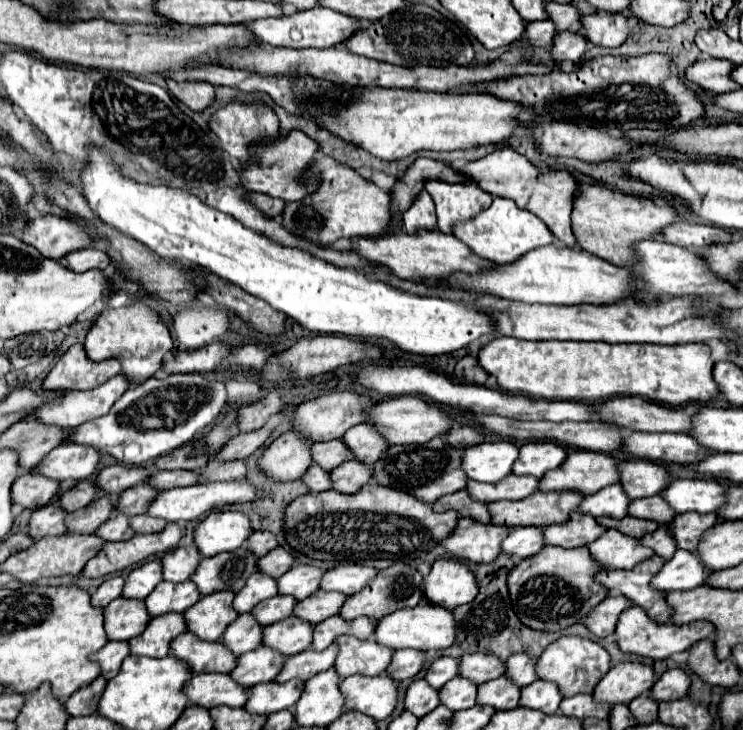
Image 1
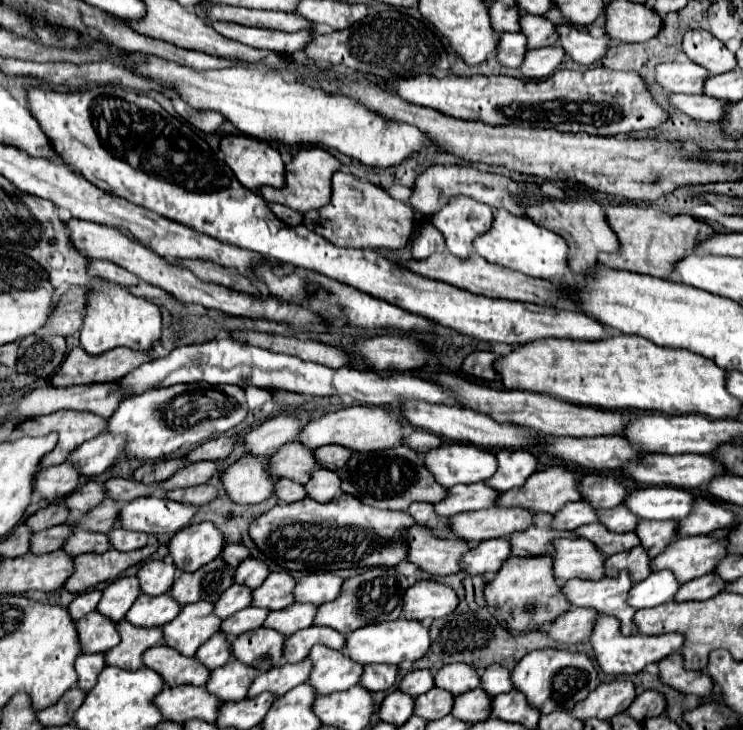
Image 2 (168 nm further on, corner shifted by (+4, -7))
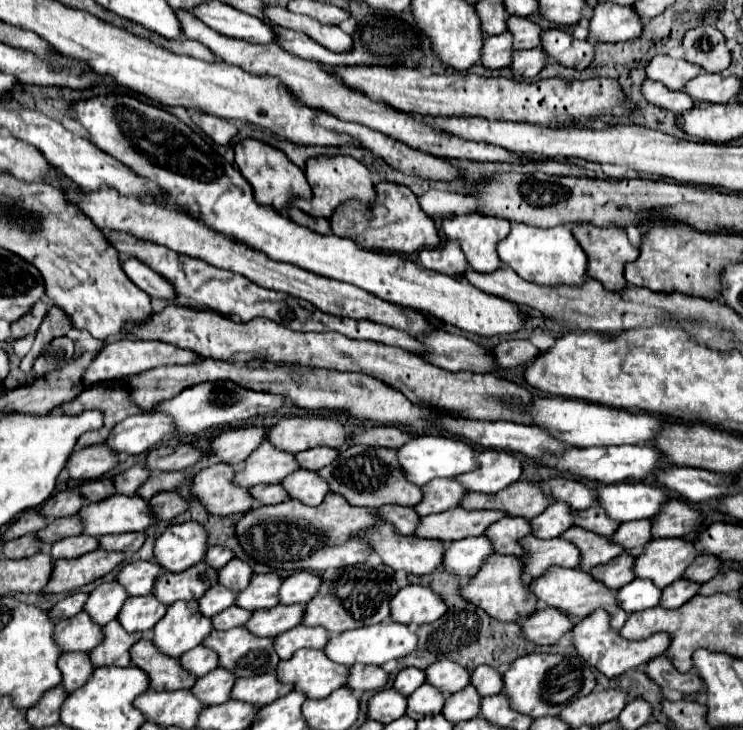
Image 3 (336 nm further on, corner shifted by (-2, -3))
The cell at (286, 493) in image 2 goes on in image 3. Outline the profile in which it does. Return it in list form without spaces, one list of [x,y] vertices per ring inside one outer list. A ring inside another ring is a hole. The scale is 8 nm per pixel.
[[[255,485],[249,489],[249,493],[263,505],[277,505],[289,499],[287,491],[281,485]]]

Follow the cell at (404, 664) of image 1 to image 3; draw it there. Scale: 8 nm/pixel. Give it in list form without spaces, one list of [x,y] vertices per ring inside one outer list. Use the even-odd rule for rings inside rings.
[[[355,665],[349,669],[347,687],[353,691],[379,691],[387,683],[387,673],[375,665]]]

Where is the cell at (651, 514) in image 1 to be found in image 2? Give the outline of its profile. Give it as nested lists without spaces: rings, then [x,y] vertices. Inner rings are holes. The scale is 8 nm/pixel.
[[[617,505],[613,509],[597,509],[599,521],[609,529],[609,531],[617,531],[617,533],[625,533],[625,531],[635,531],[639,519],[637,515],[629,513],[625,505]]]

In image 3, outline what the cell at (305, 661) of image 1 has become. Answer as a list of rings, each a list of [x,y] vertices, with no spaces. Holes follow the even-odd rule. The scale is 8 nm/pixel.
[[[265,673],[249,679],[237,679],[235,687],[231,689],[231,699],[245,701],[255,707],[265,707],[275,699],[287,695],[291,689],[293,687],[281,683],[275,673]]]

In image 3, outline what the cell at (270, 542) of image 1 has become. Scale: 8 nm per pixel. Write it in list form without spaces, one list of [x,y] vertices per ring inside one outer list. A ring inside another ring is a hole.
[[[207,547],[207,555],[203,557],[203,561],[209,567],[217,567],[217,569],[227,565],[231,559],[233,559],[233,553],[227,547]]]

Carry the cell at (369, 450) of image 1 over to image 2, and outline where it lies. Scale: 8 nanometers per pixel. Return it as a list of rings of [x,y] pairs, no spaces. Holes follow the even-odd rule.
[[[325,445],[317,449],[317,461],[321,467],[337,471],[345,465],[345,461],[349,461],[349,455],[353,455],[353,451],[345,449],[345,447],[337,447],[337,445]]]

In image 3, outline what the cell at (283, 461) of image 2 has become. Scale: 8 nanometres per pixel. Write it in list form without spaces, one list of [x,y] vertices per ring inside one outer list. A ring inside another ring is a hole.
[[[263,441],[257,451],[237,469],[233,483],[239,487],[253,487],[259,483],[281,483],[289,473],[297,471],[299,465],[293,453],[275,449],[271,443]]]

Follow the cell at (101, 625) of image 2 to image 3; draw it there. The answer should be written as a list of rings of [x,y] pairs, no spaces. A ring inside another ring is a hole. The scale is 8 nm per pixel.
[[[85,611],[71,619],[57,621],[53,635],[63,651],[91,651],[91,647],[103,641],[103,629],[95,625]]]

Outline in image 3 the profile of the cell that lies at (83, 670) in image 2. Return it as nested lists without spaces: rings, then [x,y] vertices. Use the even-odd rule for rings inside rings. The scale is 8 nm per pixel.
[[[63,653],[57,663],[61,675],[63,675],[63,689],[67,693],[79,689],[85,685],[85,681],[91,677],[91,659],[87,653]]]

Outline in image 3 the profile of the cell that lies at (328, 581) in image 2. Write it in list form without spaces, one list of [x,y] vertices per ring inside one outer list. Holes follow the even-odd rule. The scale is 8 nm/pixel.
[[[297,571],[281,581],[279,587],[279,603],[293,605],[293,603],[309,603],[319,589],[319,577],[311,571]]]

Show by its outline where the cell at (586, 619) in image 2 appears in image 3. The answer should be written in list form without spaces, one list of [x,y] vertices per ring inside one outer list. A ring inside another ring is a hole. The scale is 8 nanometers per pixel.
[[[537,607],[521,625],[521,635],[535,645],[555,645],[569,629],[573,619],[555,611],[553,607]]]

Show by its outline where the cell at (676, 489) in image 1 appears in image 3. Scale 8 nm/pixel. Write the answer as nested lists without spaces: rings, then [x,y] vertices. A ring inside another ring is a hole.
[[[615,483],[603,485],[597,491],[597,505],[607,511],[607,517],[625,523],[635,519],[651,519],[659,513],[667,495],[661,487],[649,483]]]

